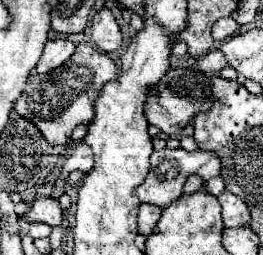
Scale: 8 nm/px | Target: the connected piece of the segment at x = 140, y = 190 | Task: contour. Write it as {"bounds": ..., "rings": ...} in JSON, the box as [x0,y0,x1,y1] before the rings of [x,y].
{"bounds":[137,149,221,207],"rings":[[[161,149],[161,151],[153,151],[151,155],[151,169],[147,179],[137,187],[137,197],[141,203],[151,203],[157,207],[167,207],[175,197],[179,197],[183,193],[183,183],[187,175],[199,175],[205,181],[221,175],[221,159],[219,155],[211,153],[211,151],[185,151],[185,149]]]}

